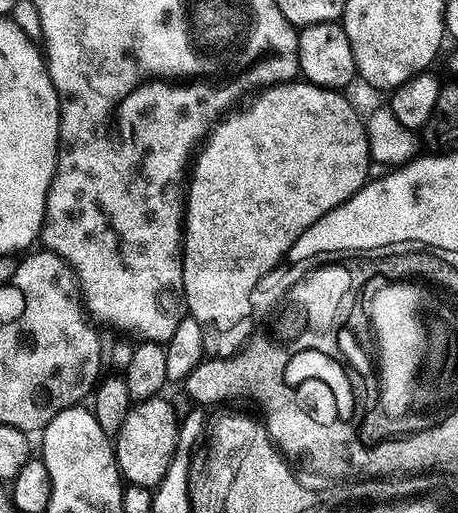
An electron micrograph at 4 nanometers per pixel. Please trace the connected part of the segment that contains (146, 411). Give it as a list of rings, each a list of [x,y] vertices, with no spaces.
[[[163,395],[151,396],[149,400],[137,400],[122,422],[122,430],[114,438],[116,464],[120,475],[128,484],[146,486],[153,490],[166,478],[166,470],[176,452],[180,437],[181,417],[176,417],[176,408]]]

